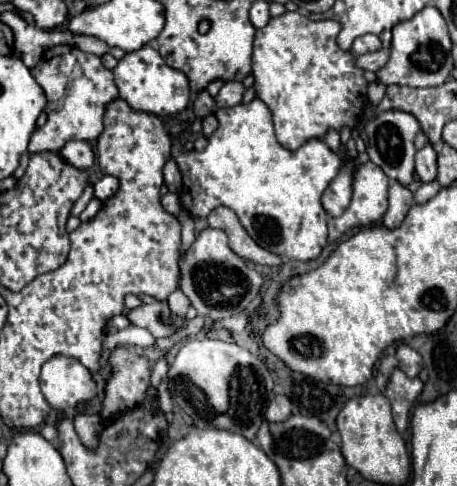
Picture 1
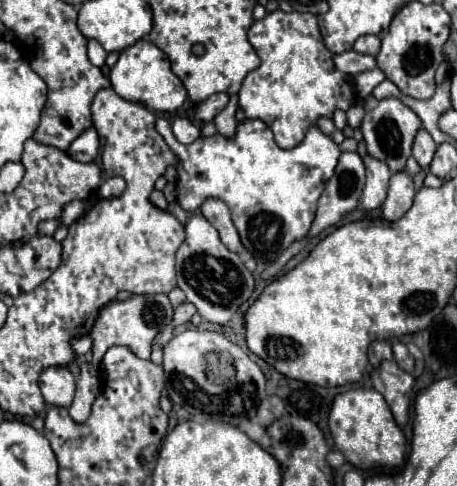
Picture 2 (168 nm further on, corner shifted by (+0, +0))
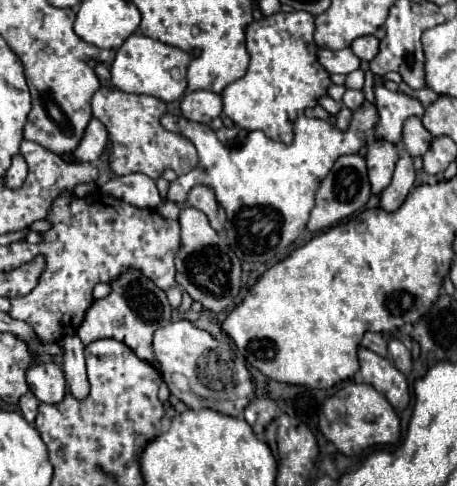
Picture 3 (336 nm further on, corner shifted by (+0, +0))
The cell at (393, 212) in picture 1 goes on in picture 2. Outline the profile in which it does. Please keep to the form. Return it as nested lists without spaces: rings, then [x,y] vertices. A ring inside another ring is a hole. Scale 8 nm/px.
[[[405,171],[393,173],[391,183],[389,183],[387,199],[385,199],[383,207],[381,207],[383,217],[387,221],[401,219],[409,211],[409,207],[413,205],[413,197],[415,197],[415,187],[413,187],[411,177]]]

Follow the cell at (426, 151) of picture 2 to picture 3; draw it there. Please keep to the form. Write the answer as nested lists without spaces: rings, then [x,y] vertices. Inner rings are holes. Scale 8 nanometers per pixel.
[[[409,117],[403,125],[403,135],[401,135],[401,143],[405,147],[405,151],[411,157],[421,157],[425,153],[425,149],[429,149],[429,141],[431,141],[431,133],[421,125],[419,117]]]

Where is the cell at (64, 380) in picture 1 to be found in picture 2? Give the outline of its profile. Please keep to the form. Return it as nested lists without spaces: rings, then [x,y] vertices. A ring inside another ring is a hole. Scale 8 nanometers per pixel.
[[[47,367],[39,377],[39,387],[49,405],[69,407],[75,395],[75,377],[67,367]]]

